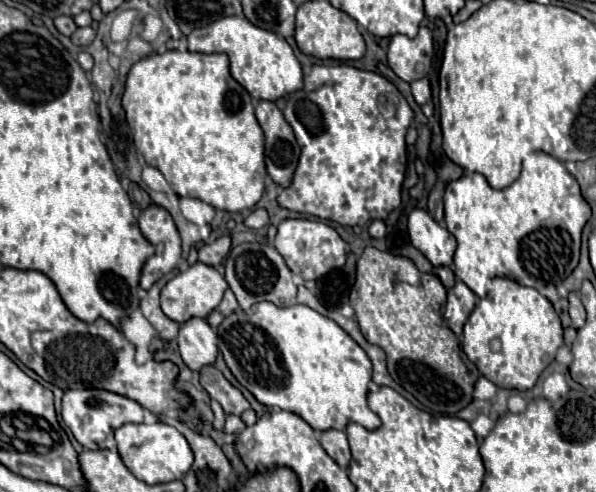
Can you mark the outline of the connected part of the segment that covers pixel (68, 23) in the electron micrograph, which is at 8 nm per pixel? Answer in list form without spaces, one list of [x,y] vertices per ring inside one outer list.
[[[57,16],[57,18],[55,18],[55,26],[57,26],[57,30],[59,30],[61,34],[65,34],[65,36],[71,36],[71,34],[77,30],[77,24],[75,24],[73,16]]]

